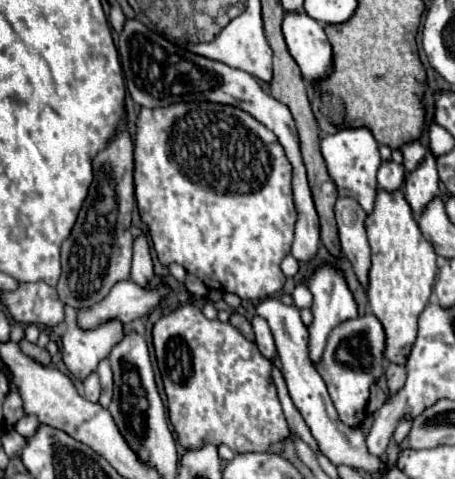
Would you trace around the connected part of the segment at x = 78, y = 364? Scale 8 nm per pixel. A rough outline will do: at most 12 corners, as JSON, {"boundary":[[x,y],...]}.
{"boundary":[[65,307],[63,363],[85,381],[125,327],[119,319],[83,331]]}

